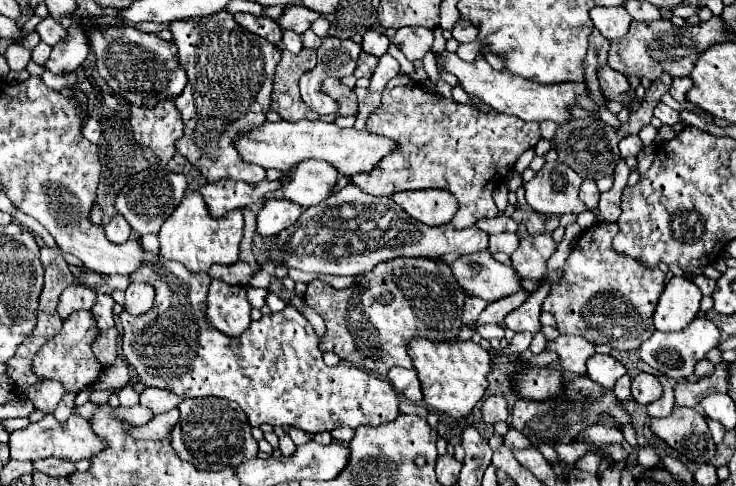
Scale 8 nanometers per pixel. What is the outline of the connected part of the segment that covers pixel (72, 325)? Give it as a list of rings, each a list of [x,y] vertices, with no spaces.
[[[79,310],[73,312],[65,322],[61,332],[51,338],[33,358],[33,374],[41,380],[57,380],[63,384],[65,392],[79,392],[85,386],[91,386],[93,382],[97,382],[99,372],[103,370],[103,366],[99,364],[99,360],[95,358],[91,344],[97,336],[99,328],[95,324],[93,312],[91,310]]]

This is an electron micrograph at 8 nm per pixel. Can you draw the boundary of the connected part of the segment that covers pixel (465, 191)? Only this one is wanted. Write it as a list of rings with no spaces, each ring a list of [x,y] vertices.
[[[397,86],[381,92],[381,106],[367,118],[365,128],[373,134],[397,142],[397,150],[387,154],[371,172],[351,176],[351,184],[373,196],[391,196],[403,190],[443,188],[459,200],[459,210],[451,224],[455,228],[475,226],[479,218],[499,214],[491,194],[513,168],[517,158],[541,140],[539,124],[515,120],[497,112],[485,114],[471,104],[457,104],[421,86]]]

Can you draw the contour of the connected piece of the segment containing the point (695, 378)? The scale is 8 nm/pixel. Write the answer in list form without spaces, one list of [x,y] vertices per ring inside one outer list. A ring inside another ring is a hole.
[[[703,358],[703,360],[699,360],[699,364],[695,366],[695,372],[693,372],[687,380],[689,380],[689,382],[699,382],[699,380],[703,380],[703,378],[711,376],[711,374],[713,374],[713,370],[715,370],[715,364],[713,364],[713,362],[709,362],[707,358]]]

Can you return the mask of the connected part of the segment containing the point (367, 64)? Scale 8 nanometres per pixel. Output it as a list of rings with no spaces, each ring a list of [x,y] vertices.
[[[361,52],[359,60],[357,60],[357,68],[355,68],[355,76],[357,78],[369,78],[377,66],[379,58],[377,56],[371,56],[367,52]]]

